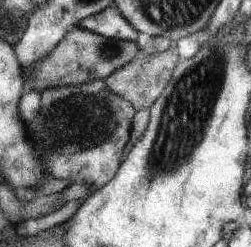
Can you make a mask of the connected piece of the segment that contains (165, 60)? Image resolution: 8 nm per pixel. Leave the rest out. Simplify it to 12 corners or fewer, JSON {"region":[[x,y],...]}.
{"region":[[177,50],[140,54],[114,71],[109,90],[140,109],[160,98]]}

